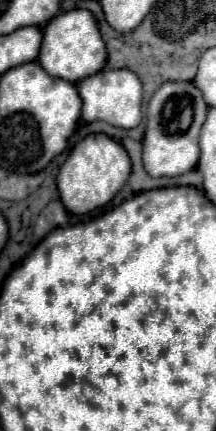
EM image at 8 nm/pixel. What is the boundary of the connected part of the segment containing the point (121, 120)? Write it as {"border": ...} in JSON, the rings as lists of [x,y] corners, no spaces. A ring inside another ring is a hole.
{"border":[[[103,68],[95,76],[87,76],[79,80],[77,90],[83,100],[81,118],[85,122],[103,120],[119,128],[135,128],[141,122],[141,82],[137,74],[131,72],[129,68],[121,68],[121,70]]]}

